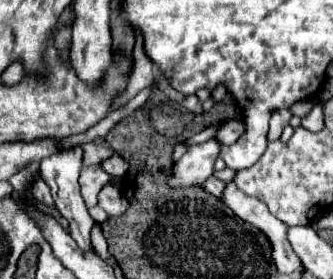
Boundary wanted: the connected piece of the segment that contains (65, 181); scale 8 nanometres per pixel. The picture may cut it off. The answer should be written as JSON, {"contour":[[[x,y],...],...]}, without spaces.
{"contour":[[[81,147],[69,149],[69,151],[61,151],[59,155],[51,155],[51,159],[43,159],[41,161],[41,177],[51,187],[51,195],[53,195],[57,211],[69,221],[71,237],[77,241],[77,245],[83,251],[93,251],[93,245],[91,245],[93,217],[87,213],[87,207],[85,207],[85,203],[81,199],[81,193],[79,193],[79,181],[77,181],[79,179],[79,171],[81,171],[81,159],[83,159]]]}

